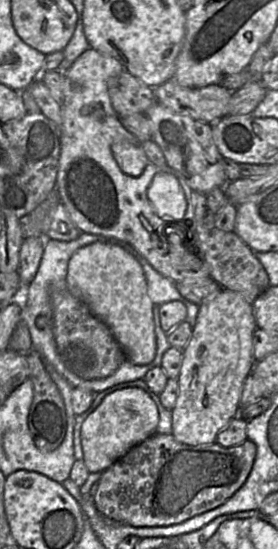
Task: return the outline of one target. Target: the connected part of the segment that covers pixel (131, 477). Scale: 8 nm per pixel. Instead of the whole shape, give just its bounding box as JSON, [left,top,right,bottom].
[93,433,256,527]

